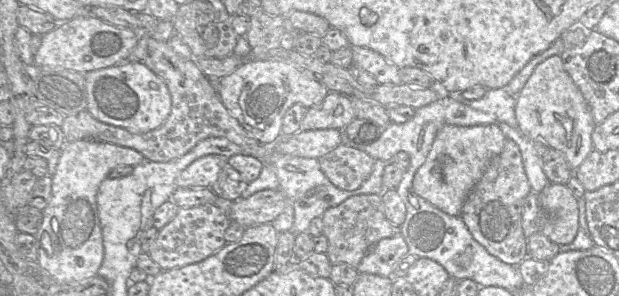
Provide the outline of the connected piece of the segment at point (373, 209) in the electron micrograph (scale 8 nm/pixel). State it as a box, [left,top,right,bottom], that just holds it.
[322,194,401,268]

